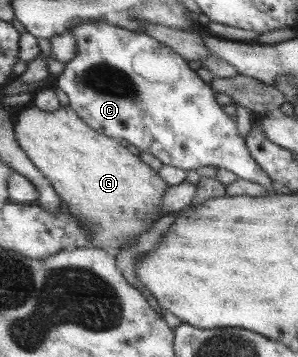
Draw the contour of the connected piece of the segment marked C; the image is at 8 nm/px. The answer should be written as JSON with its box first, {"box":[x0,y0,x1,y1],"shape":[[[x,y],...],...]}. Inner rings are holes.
{"box":[56,21,278,194],"shape":[[[86,21],[77,24],[77,26],[72,26],[69,32],[74,40],[76,40],[76,53],[74,53],[72,60],[69,60],[65,64],[64,70],[56,75],[56,86],[67,94],[69,107],[76,112],[84,124],[87,124],[92,130],[96,130],[96,132],[109,136],[117,141],[124,140],[124,142],[127,142],[130,148],[136,152],[142,151],[151,154],[154,158],[158,158],[163,165],[174,166],[174,168],[181,168],[182,170],[194,170],[198,168],[198,166],[208,165],[223,168],[224,170],[228,170],[228,172],[233,172],[237,177],[250,180],[250,182],[254,182],[254,184],[266,188],[268,194],[278,192],[277,187],[270,180],[266,171],[263,171],[249,155],[244,140],[240,138],[240,132],[238,132],[235,120],[223,112],[222,106],[217,104],[215,100],[214,90],[196,74],[195,70],[189,68],[188,61],[178,56],[171,48],[168,48],[168,46],[158,42],[154,38],[150,38],[150,36],[146,34],[111,26],[111,24],[105,22]]]}

